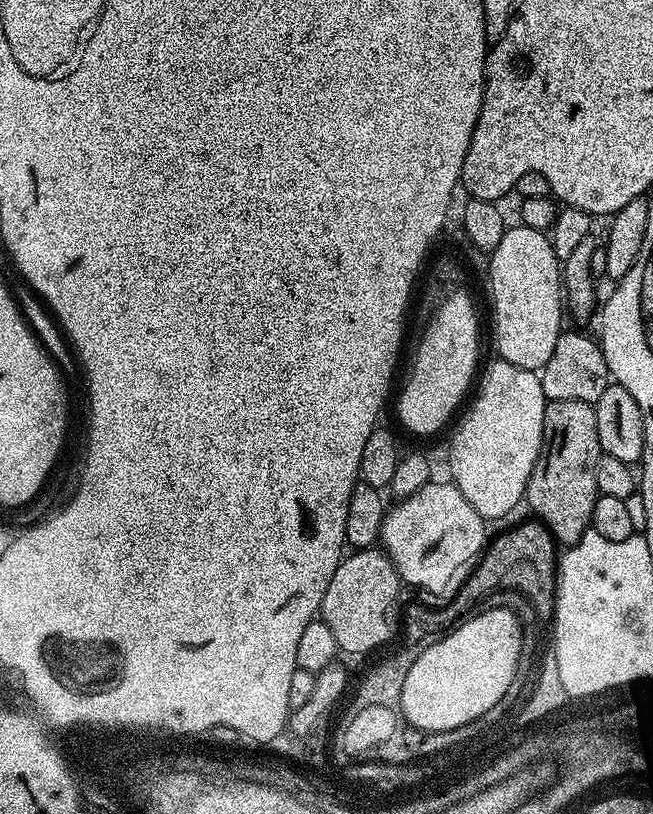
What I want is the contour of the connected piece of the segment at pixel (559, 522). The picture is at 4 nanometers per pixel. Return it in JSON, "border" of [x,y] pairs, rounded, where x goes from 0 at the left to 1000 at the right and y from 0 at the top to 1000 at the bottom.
{"border":[[[838,493],[833,498],[833,542],[827,560],[809,588],[806,619],[815,623],[813,633],[845,652],[847,663],[864,671],[884,668],[894,654],[907,647],[910,617],[916,608],[916,563],[920,559],[916,543],[916,518],[911,500],[897,494]]]}

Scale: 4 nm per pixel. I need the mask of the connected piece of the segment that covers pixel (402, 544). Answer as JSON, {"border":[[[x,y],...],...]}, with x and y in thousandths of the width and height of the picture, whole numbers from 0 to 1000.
{"border":[[[657,592],[652,597],[646,597],[646,602],[608,613],[606,620],[602,624],[599,620],[590,628],[588,640],[582,647],[580,667],[603,690],[614,714],[620,719],[632,717],[634,721],[645,722],[662,732],[691,735],[698,731],[711,711],[720,706],[732,684],[744,672],[744,658],[741,663],[744,640],[732,631],[732,627],[720,622],[720,617],[714,617],[714,612],[701,603],[697,595],[668,593]]]}

